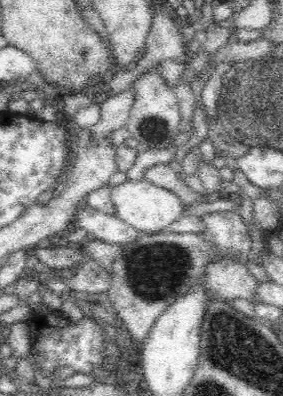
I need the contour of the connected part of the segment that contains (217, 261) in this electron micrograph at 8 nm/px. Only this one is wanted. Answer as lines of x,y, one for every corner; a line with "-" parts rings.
213,257
205,265
205,287
207,295
215,295
215,299
223,299
233,303
233,299
245,299
249,303
257,303
253,293
257,289
257,281
251,271
239,263
221,257

